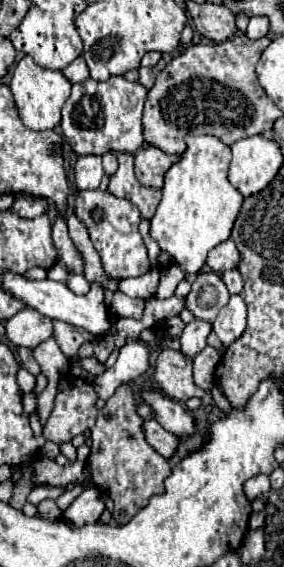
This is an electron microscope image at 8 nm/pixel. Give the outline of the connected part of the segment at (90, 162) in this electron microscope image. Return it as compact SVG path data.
M78 156L74 166L74 178L76 178L78 190L98 188L102 176L104 176L104 170L102 170L100 156Z

